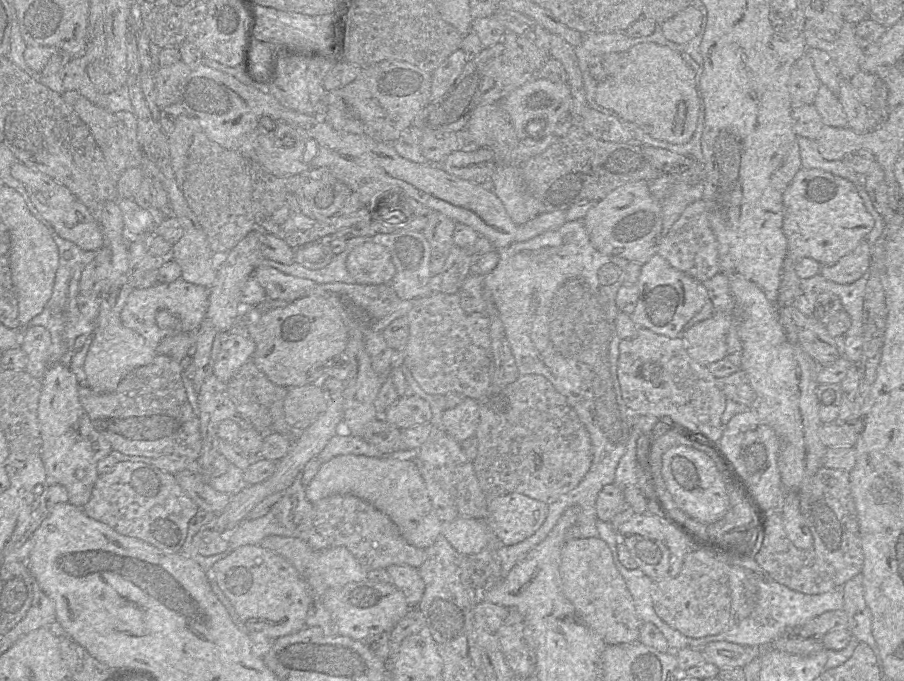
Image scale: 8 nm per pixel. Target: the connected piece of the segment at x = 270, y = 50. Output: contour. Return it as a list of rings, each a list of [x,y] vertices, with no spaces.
[[[254,4],[256,25],[251,44],[250,61],[252,71],[258,76],[267,73],[268,65],[278,47],[289,45],[303,49],[326,49],[331,41],[331,25],[334,13],[307,15],[297,12],[280,11]]]

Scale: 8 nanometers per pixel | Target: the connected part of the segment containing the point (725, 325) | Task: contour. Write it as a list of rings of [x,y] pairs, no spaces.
[[[715,312],[711,318],[685,330],[682,337],[689,355],[704,366],[725,358],[732,322],[732,314]]]

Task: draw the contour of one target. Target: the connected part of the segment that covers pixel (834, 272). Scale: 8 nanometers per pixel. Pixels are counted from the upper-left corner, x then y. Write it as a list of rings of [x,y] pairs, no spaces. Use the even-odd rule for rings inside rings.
[[[862,240],[853,251],[835,264],[821,265],[819,274],[826,280],[837,284],[851,284],[868,271],[870,261],[871,246],[866,240]]]

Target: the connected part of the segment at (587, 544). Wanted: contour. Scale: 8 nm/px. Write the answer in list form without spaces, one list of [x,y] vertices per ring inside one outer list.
[[[599,537],[568,539],[561,551],[560,586],[577,614],[607,645],[637,642],[643,624],[607,543]]]

